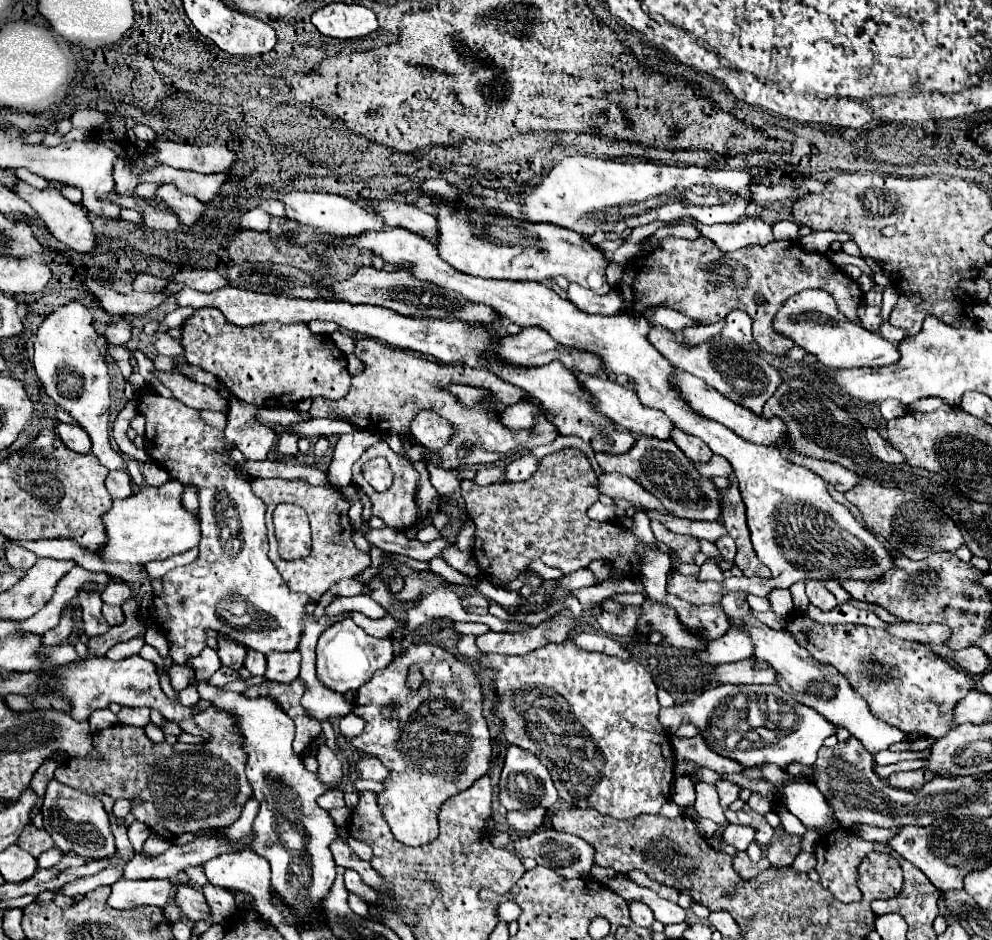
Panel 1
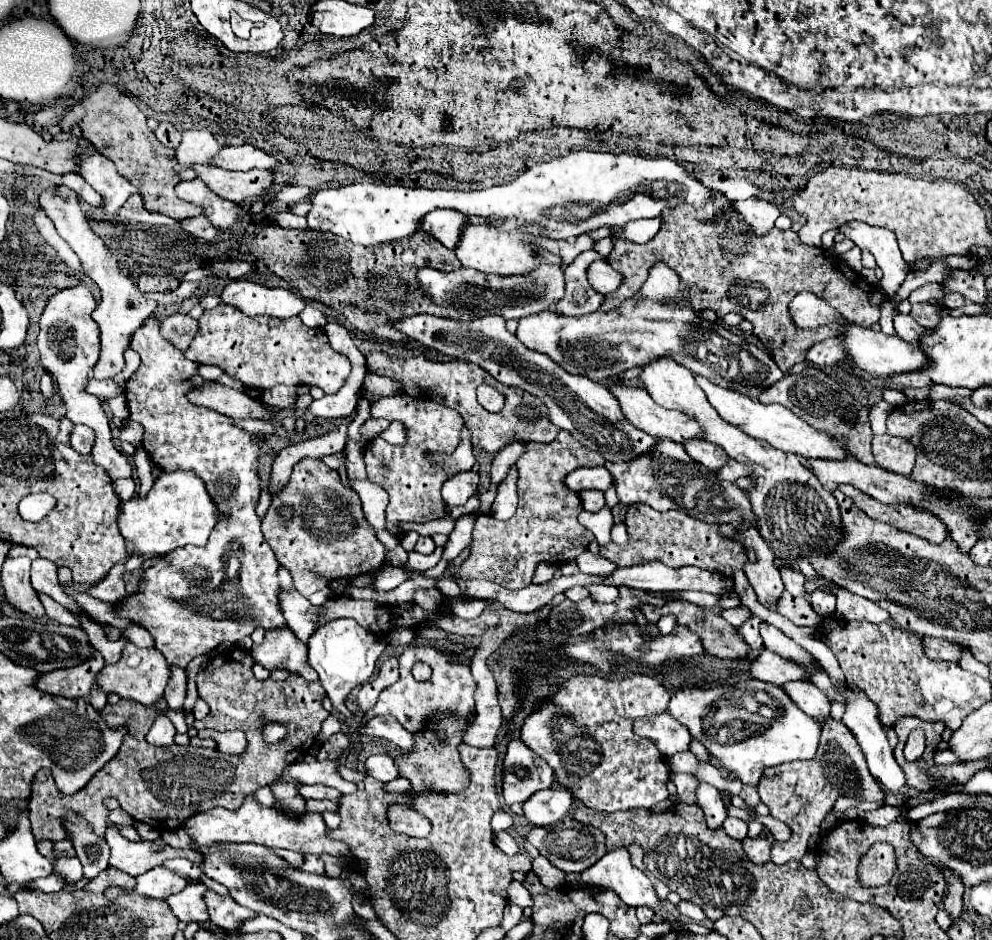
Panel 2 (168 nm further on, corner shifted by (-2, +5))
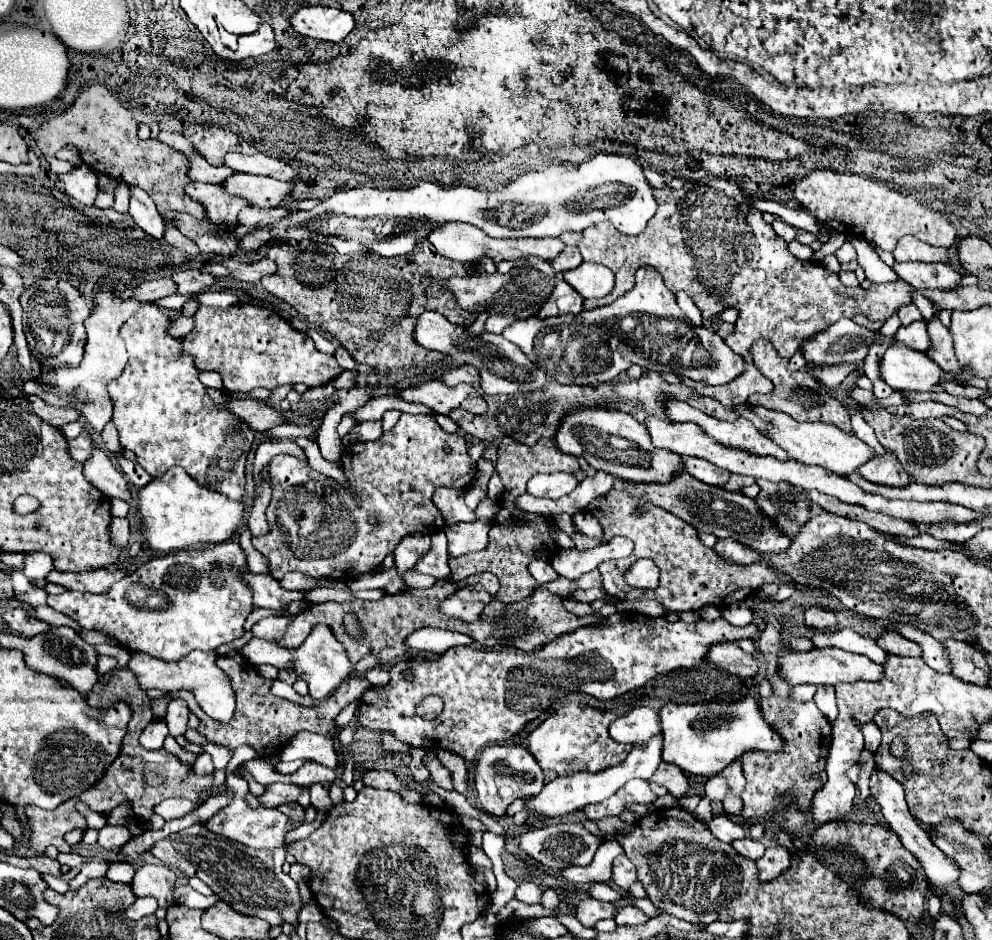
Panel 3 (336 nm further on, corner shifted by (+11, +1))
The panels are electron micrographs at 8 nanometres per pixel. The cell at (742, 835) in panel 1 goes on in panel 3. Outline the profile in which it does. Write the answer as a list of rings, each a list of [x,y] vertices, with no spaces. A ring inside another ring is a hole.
[[[717,815],[711,823],[709,823],[711,833],[723,841],[723,843],[733,843],[735,839],[743,839],[745,831],[741,825],[737,825],[735,821],[731,821],[727,815]]]

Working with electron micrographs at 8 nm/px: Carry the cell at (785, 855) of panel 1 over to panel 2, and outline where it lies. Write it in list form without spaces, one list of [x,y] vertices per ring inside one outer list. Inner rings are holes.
[[[832,719],[822,727],[822,737],[816,757],[810,761],[794,761],[768,767],[760,777],[758,793],[762,797],[762,803],[768,805],[770,815],[786,823],[792,831],[792,837],[788,841],[772,843],[770,849],[772,861],[780,865],[788,861],[800,861],[804,857],[810,837],[820,833],[818,827],[828,815],[828,811],[834,807],[838,797],[870,801],[876,803],[878,807],[886,805],[886,793],[882,791],[878,781],[874,781],[874,777],[870,775],[856,737],[844,723],[836,723]]]

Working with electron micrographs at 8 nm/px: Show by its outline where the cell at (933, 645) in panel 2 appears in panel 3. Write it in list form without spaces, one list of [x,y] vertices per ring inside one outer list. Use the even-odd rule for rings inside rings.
[[[883,631],[883,633],[875,639],[875,643],[877,643],[885,653],[889,653],[889,655],[921,657],[921,647],[919,647],[917,643],[913,643],[913,641],[903,639],[903,637],[901,637],[899,633],[895,633],[895,631]]]

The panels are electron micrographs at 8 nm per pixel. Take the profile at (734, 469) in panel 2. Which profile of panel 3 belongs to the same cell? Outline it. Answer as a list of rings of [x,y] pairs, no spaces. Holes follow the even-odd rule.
[[[731,475],[731,477],[729,477],[729,481],[727,481],[727,485],[725,485],[723,489],[727,489],[727,491],[741,491],[743,487],[753,485],[753,483],[755,483],[755,479],[753,479],[753,477],[745,477],[745,475]]]

